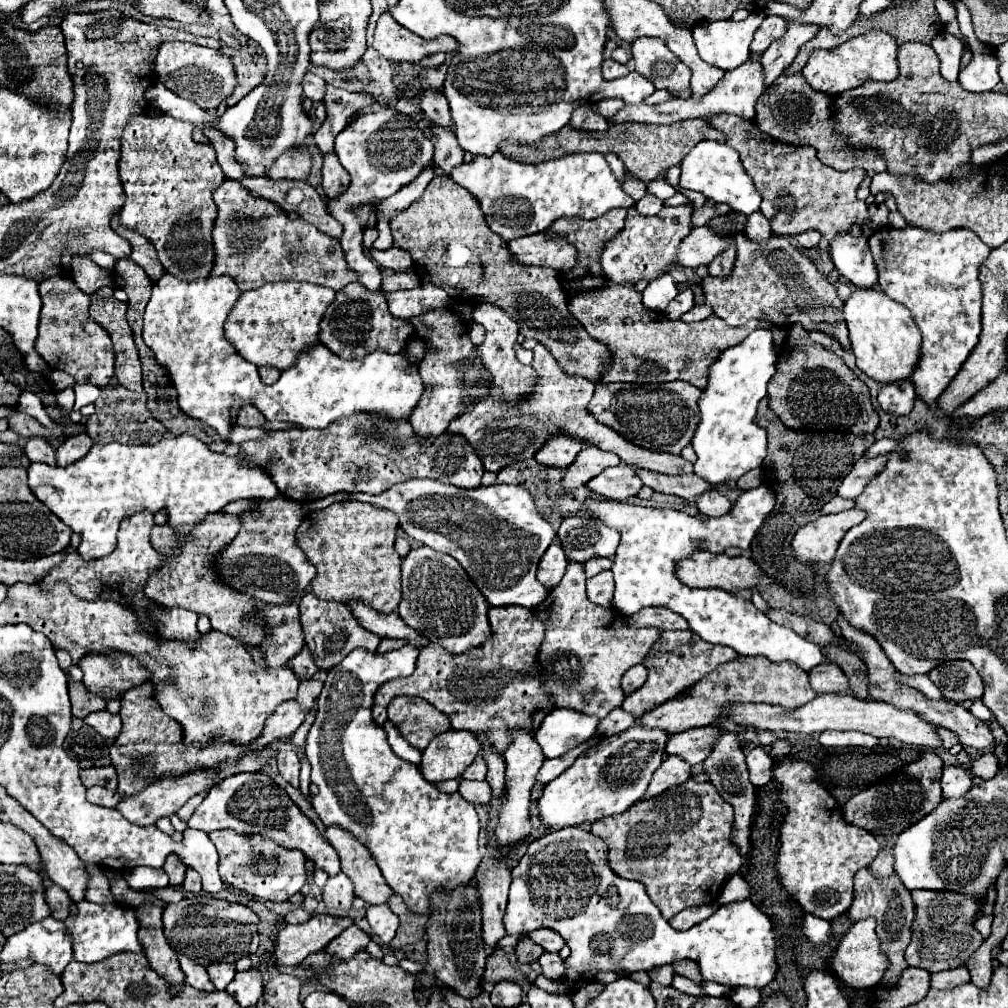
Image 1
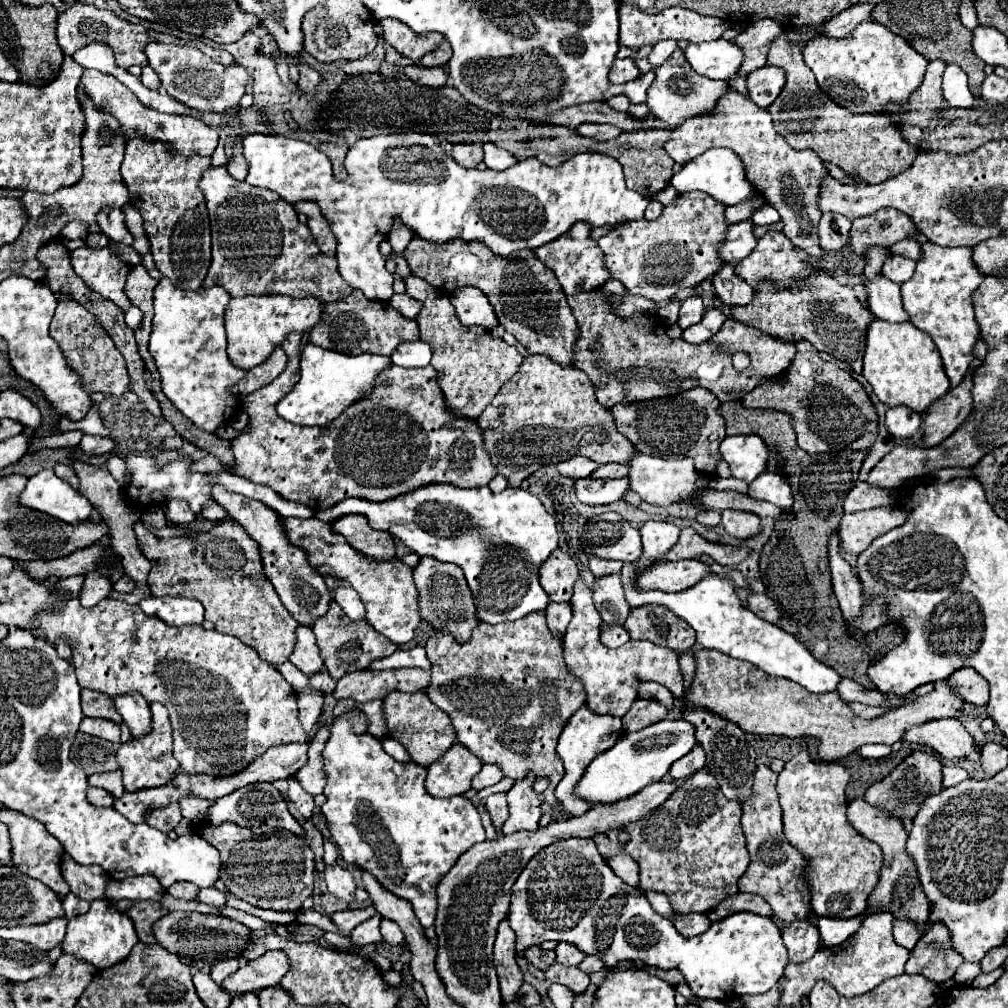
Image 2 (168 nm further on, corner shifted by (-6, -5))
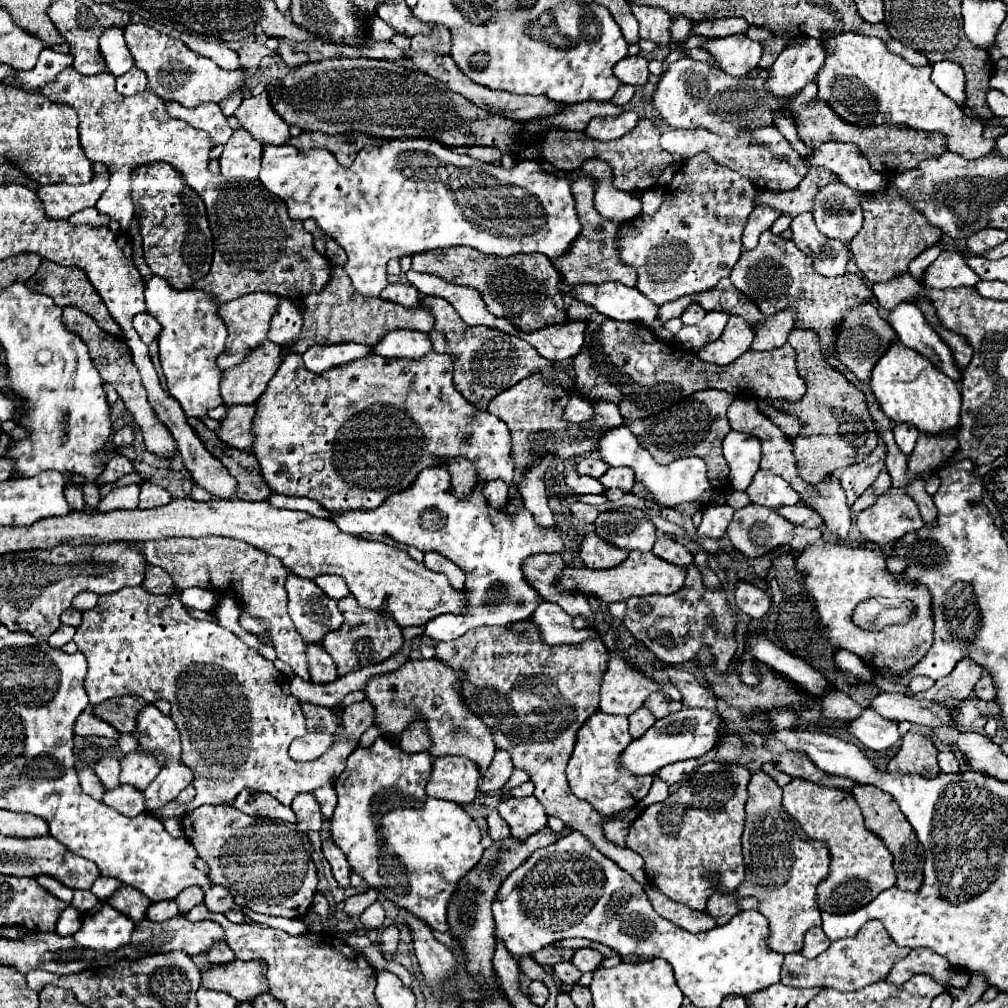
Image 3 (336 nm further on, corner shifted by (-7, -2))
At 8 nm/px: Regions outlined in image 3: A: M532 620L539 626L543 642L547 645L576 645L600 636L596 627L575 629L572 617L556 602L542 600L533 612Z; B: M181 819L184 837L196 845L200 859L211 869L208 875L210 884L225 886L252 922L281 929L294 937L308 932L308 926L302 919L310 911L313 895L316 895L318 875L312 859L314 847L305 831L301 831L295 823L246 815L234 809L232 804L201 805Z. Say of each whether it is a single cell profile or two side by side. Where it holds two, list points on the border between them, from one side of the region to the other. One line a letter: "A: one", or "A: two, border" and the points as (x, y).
A: one
B: two, border (242, 908), (246, 907), (258, 913), (274, 916), (301, 919)

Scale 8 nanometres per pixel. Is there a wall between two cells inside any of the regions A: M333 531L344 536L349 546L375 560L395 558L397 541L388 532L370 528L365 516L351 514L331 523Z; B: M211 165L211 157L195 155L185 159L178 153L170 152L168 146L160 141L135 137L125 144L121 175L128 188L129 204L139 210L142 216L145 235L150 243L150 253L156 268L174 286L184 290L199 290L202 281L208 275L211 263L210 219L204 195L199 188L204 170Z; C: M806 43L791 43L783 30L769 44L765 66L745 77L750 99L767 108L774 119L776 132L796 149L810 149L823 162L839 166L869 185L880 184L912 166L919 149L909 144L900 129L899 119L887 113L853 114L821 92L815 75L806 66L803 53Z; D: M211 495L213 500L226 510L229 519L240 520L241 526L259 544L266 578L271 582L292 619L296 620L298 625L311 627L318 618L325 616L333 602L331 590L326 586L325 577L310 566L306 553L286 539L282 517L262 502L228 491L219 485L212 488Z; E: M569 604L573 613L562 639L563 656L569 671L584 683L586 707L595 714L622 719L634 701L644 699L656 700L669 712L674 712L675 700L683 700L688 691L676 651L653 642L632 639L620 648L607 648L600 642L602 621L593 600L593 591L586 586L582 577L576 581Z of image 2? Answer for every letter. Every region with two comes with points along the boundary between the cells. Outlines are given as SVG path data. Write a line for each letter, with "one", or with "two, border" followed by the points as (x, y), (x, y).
A: one
B: one
C: two, border (765, 65), (778, 65), (784, 71), (785, 76), (782, 89), (768, 108)
D: one
E: two, border (638, 698), (637, 688), (644, 681), (656, 681), (675, 699)

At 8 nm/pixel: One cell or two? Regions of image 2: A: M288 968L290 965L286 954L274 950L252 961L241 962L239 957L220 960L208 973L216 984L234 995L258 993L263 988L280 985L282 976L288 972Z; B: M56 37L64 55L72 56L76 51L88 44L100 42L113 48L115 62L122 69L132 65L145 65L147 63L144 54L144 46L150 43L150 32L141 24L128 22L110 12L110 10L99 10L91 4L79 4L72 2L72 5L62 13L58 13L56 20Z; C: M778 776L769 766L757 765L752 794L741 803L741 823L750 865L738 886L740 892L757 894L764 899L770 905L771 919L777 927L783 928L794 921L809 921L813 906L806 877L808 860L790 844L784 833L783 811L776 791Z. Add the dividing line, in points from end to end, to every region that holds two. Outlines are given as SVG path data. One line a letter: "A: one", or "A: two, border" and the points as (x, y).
A: two, border (242, 962), (232, 973), (222, 984)
B: one
C: one

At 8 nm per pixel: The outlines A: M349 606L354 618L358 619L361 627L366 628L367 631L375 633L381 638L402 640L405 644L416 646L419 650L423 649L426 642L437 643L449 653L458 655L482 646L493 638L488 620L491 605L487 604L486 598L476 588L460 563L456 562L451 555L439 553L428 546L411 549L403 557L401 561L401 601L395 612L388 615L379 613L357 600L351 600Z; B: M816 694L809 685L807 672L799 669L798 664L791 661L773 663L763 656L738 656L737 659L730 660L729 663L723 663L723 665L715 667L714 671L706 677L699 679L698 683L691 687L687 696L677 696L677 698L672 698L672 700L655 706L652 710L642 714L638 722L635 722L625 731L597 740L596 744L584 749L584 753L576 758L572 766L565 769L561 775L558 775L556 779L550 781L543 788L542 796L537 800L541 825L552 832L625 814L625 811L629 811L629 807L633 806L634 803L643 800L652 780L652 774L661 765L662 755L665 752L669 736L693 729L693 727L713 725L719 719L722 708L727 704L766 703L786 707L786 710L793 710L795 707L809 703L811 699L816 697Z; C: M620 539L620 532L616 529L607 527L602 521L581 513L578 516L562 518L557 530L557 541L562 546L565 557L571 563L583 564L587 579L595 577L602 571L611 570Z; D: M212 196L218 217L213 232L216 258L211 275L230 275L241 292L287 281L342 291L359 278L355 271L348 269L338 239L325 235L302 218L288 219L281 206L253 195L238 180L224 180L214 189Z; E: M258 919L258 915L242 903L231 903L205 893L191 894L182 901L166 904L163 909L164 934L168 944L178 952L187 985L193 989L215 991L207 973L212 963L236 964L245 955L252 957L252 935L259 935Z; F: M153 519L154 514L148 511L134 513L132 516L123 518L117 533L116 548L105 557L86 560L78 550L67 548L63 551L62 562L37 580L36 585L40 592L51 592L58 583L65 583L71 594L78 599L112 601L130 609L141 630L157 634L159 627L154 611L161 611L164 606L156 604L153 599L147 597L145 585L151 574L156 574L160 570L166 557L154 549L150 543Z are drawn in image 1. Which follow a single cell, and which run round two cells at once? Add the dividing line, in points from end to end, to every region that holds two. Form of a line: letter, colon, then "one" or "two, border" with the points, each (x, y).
A: two, border (396, 611), (410, 627), (426, 641)
B: two, border (637, 723), (644, 726), (661, 727), (669, 735)
C: two, border (613, 558), (610, 556), (593, 556), (582, 563)
D: one
E: two, border (178, 953), (185, 954), (206, 968)
F: one

